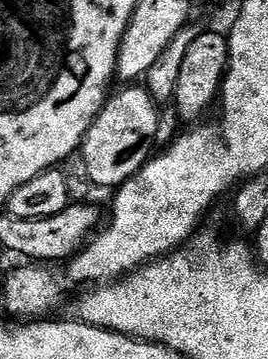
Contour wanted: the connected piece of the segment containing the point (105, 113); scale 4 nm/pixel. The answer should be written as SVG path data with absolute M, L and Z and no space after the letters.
M122 87L122 90L116 93L98 112L98 117L82 141L80 150L88 167L88 175L99 190L101 188L110 189L109 191L117 190L118 186L132 179L132 175L136 175L145 167L156 149L154 136L159 106L150 92L145 87Z

